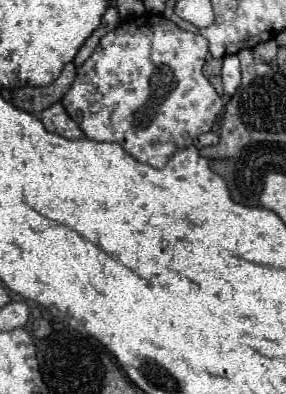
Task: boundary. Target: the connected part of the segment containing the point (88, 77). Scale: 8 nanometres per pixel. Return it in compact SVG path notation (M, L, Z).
M141 16L119 24L107 32L91 58L81 64L71 90L63 96L67 114L81 126L89 140L117 142L133 158L153 168L163 168L177 148L187 148L193 138L211 130L223 102L211 82L203 76L201 68L207 56L207 40L201 34L185 32L163 16Z

